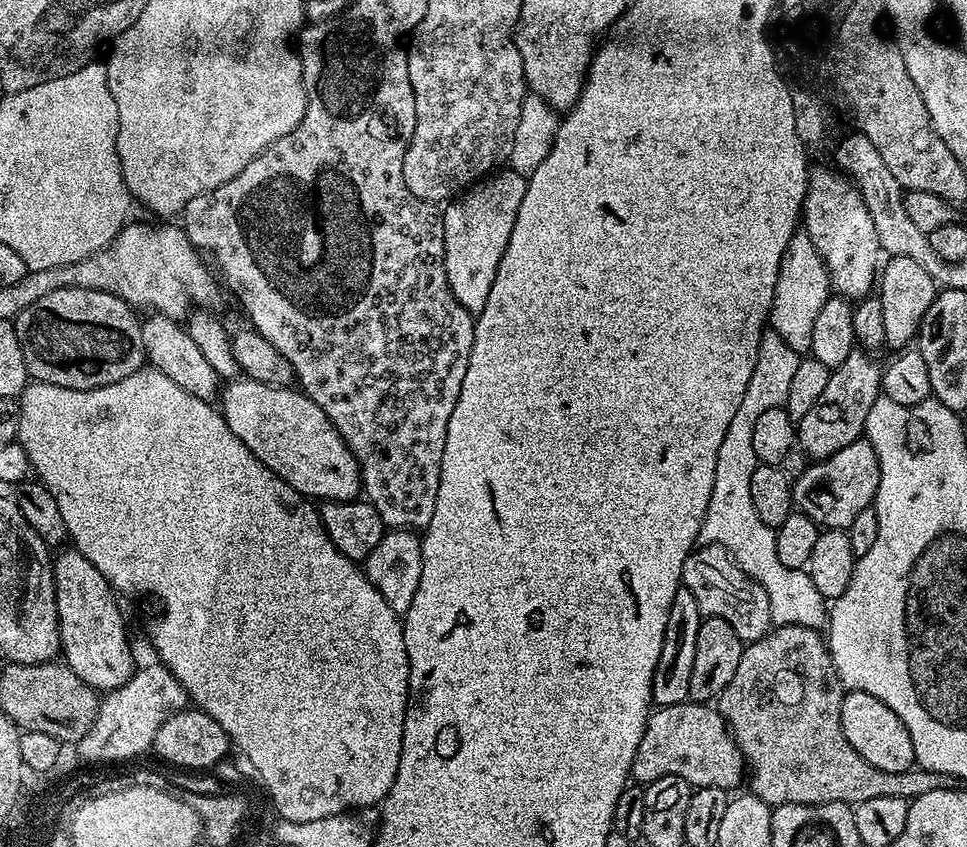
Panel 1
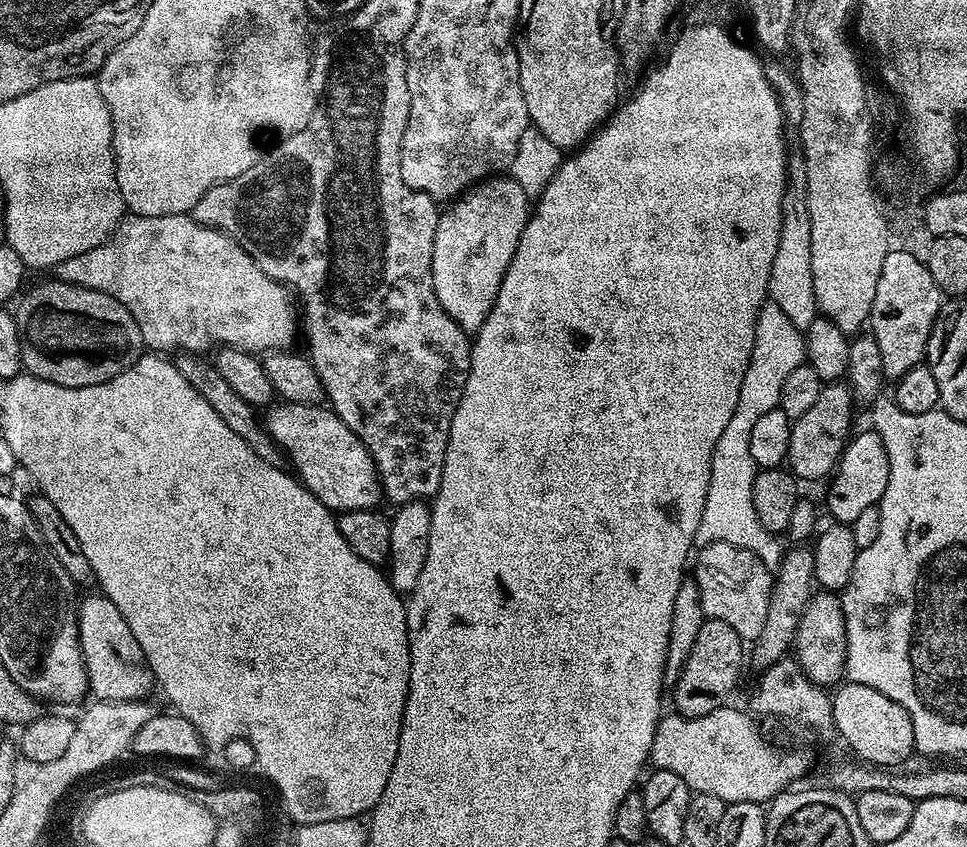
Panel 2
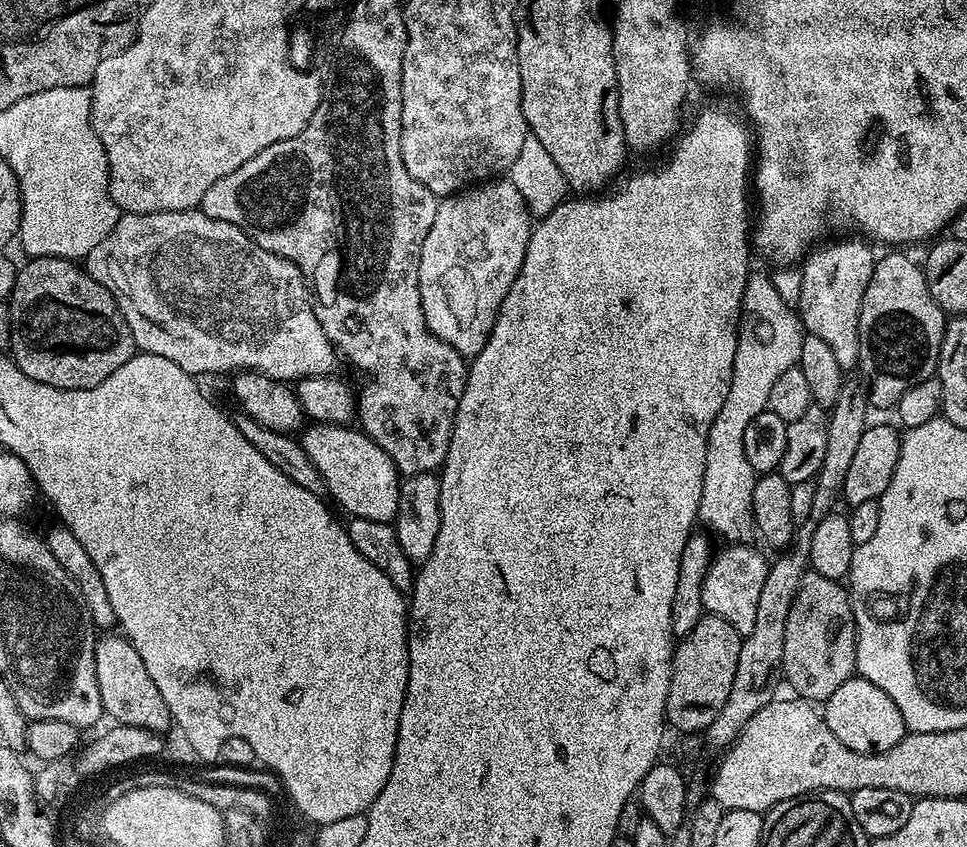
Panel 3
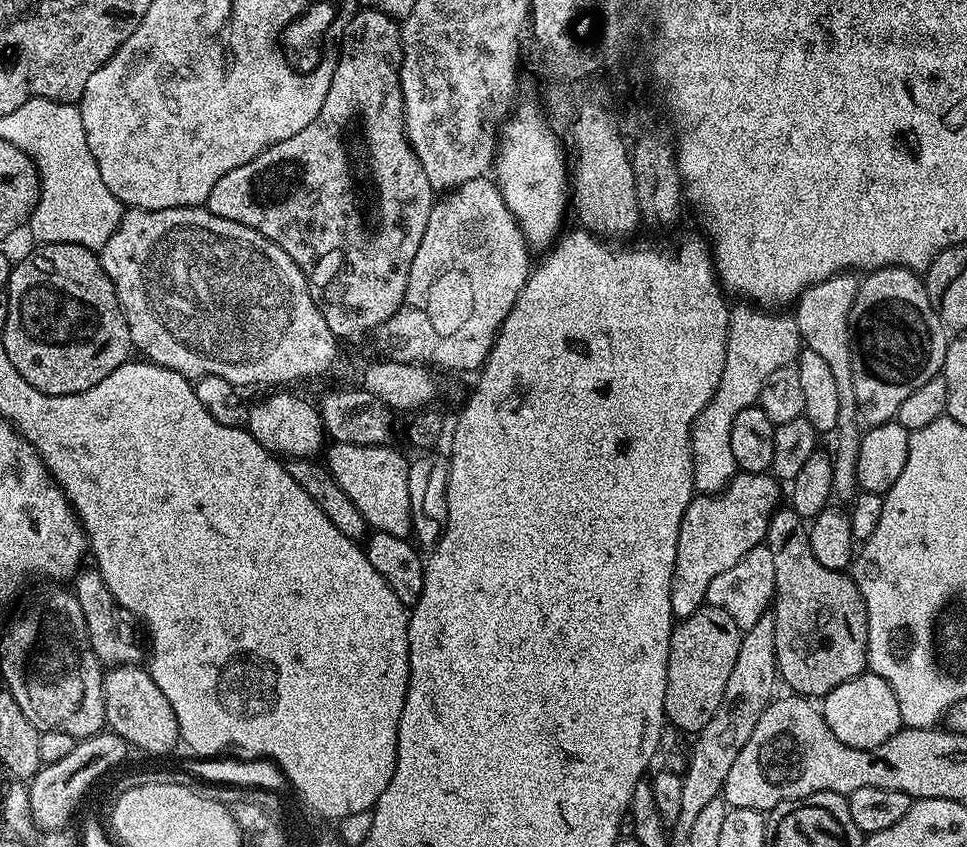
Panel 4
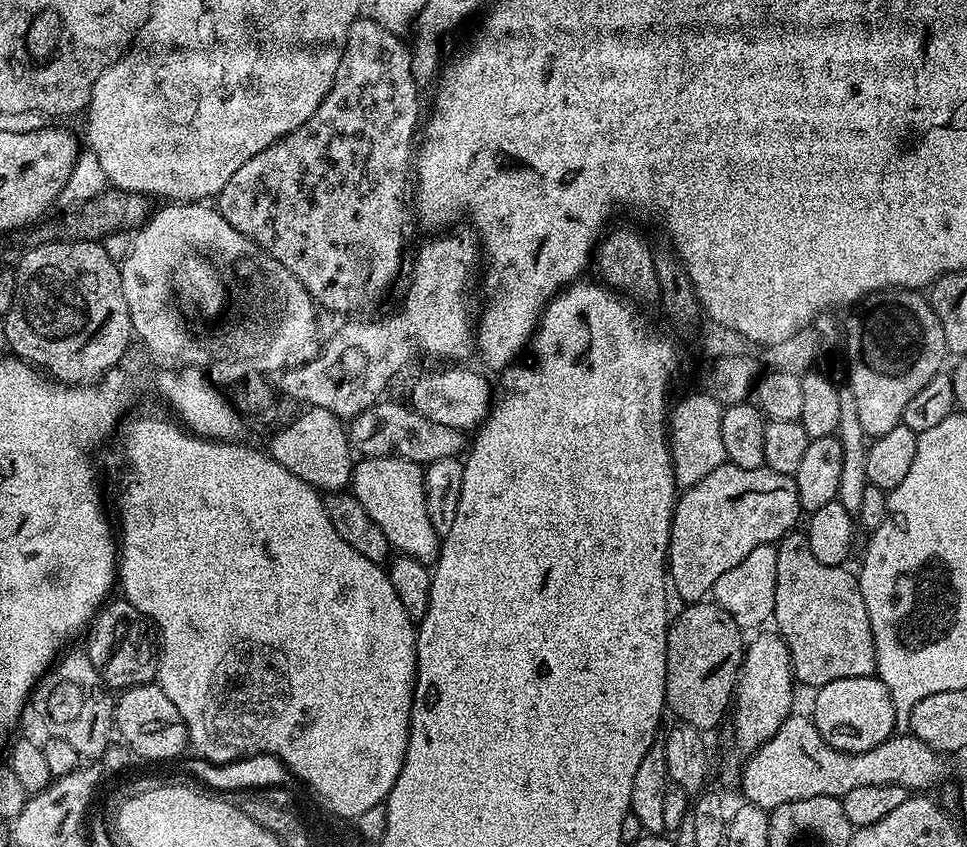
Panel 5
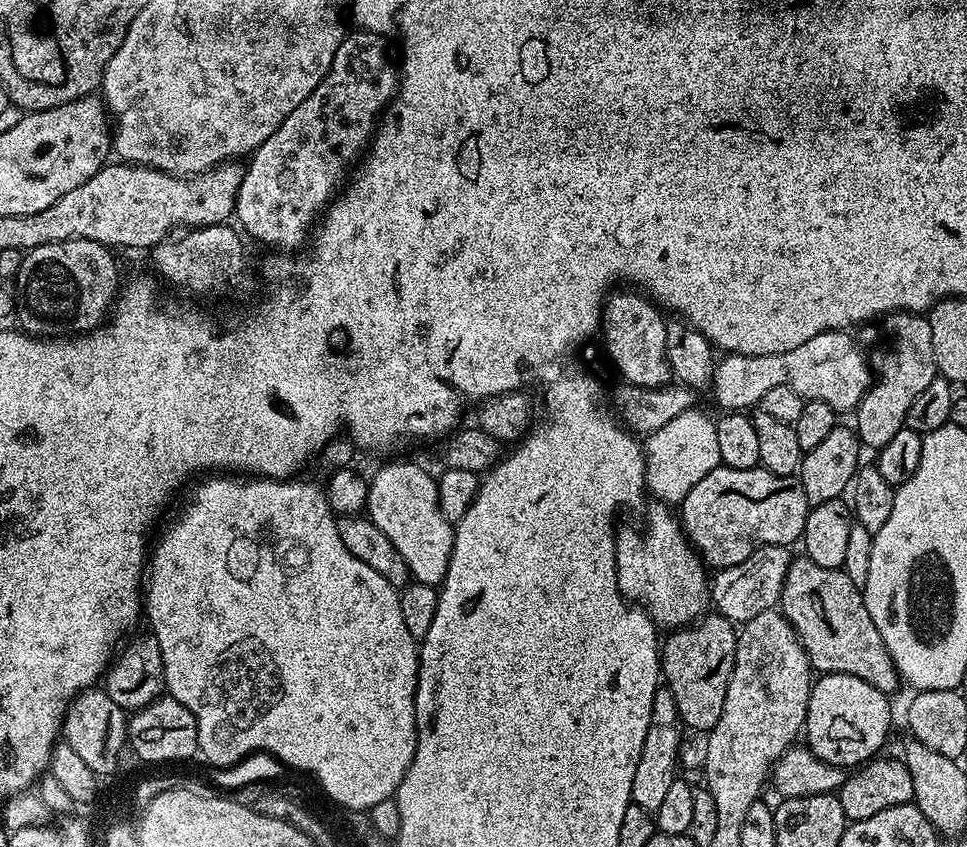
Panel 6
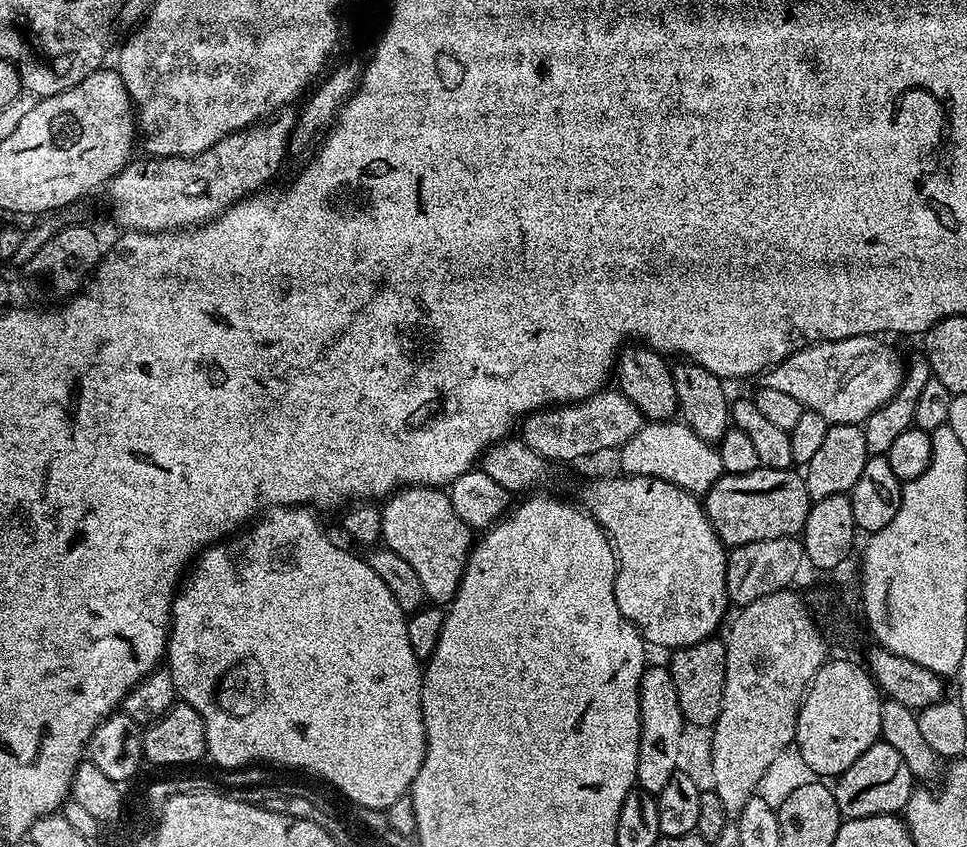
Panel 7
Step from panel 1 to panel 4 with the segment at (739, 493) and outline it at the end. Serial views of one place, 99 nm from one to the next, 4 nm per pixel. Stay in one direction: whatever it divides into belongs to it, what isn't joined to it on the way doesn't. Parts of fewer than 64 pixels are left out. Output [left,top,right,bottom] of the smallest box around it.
[692,303,802,496]

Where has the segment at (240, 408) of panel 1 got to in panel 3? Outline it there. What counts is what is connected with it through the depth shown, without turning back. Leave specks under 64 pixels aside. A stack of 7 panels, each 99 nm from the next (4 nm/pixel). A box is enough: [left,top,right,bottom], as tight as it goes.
[299,422,402,524]

